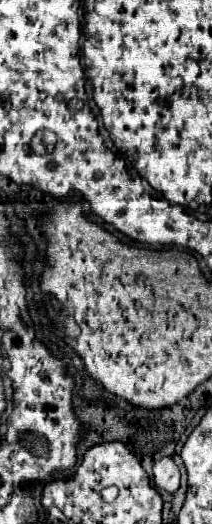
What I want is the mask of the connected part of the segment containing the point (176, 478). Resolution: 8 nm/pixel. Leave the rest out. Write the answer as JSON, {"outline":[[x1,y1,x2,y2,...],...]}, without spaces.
{"outline":[[162,458,154,464,154,484,170,494,180,488,180,470,172,458]]}

